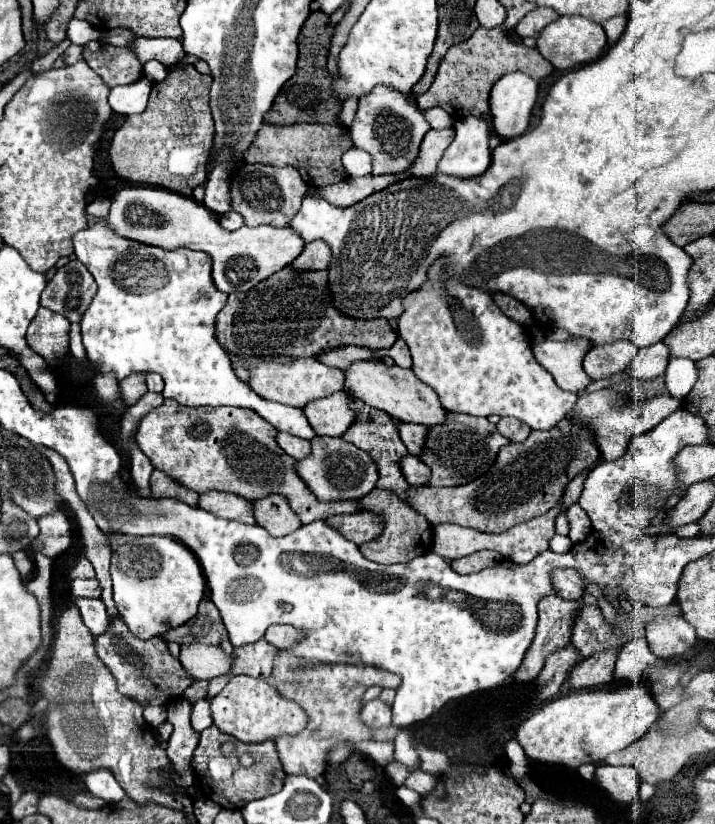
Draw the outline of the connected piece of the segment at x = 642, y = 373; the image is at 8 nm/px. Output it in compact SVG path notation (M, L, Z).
M654 343L650 347L638 349L634 361L630 363L632 375L640 381L654 379L658 375L664 375L668 361L670 361L670 349L664 343Z

